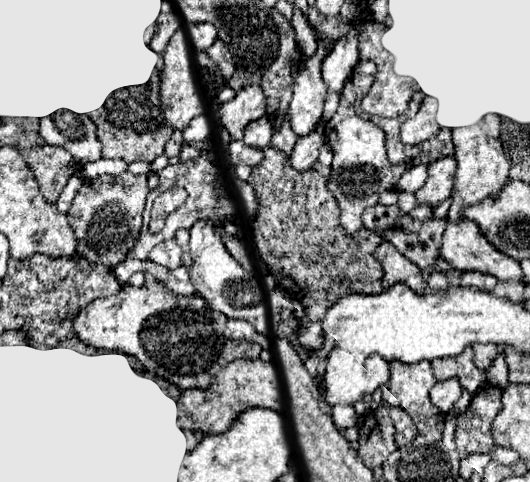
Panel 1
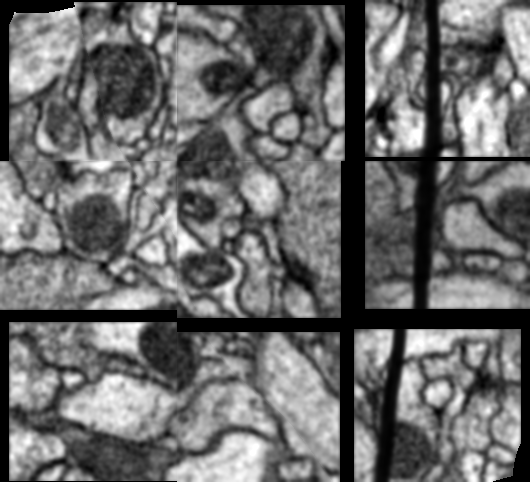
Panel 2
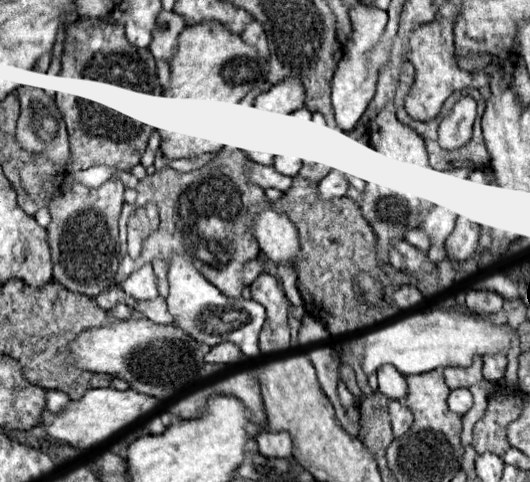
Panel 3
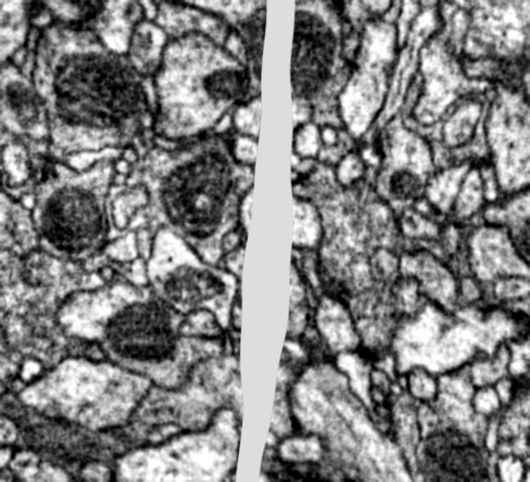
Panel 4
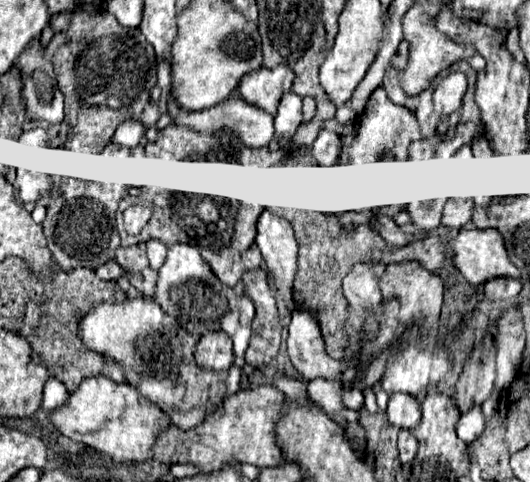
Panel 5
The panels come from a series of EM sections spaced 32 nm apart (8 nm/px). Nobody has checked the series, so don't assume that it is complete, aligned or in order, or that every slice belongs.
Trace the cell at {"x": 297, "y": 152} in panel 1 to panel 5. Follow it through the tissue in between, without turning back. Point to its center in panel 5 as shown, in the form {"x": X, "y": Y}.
{"x": 326, "y": 150}

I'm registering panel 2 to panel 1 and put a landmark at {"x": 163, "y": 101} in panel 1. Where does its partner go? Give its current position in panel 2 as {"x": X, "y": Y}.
{"x": 165, "y": 103}

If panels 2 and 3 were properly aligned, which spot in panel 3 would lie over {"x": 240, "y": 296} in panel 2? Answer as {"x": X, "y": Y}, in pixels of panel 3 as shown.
{"x": 260, "y": 339}

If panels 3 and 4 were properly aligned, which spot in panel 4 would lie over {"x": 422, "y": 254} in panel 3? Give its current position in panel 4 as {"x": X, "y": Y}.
{"x": 432, "y": 219}

